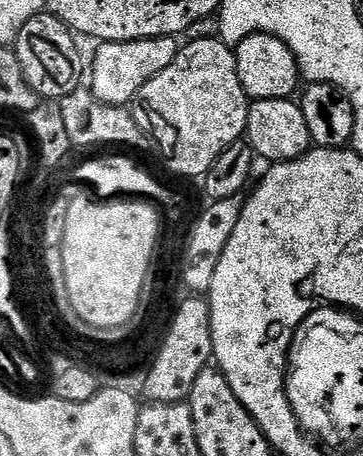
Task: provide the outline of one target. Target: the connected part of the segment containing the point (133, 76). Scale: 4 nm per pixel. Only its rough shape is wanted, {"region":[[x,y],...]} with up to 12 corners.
{"region":[[175,37],[104,41],[89,72],[101,103],[130,106],[178,55]]}

